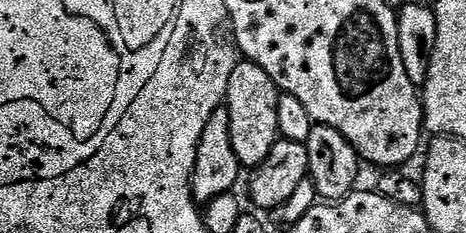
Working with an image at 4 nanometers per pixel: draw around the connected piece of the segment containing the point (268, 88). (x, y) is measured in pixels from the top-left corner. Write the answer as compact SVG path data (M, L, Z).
M248 59L238 60L234 64L231 79L227 83L224 104L229 110L232 143L242 166L256 167L259 163L263 163L263 159L267 159L267 151L271 151L273 144L279 140L278 96L278 87L267 69Z

